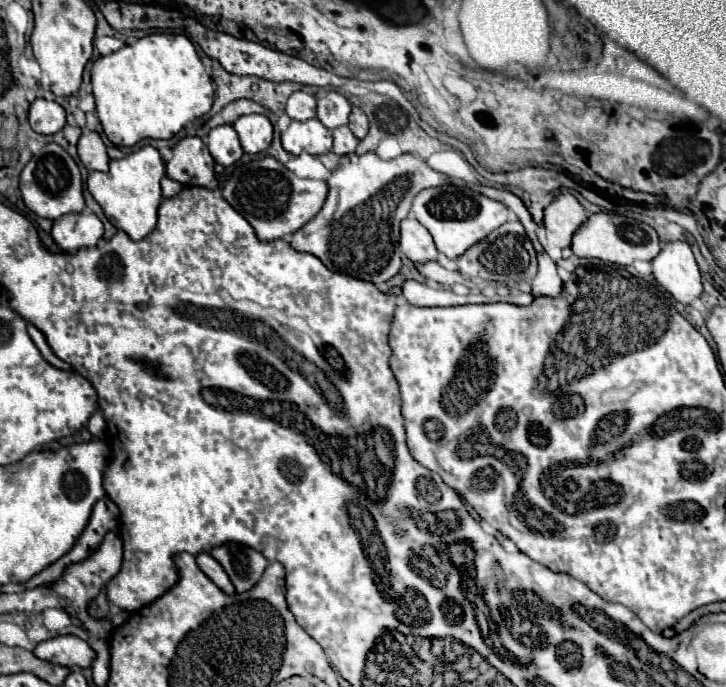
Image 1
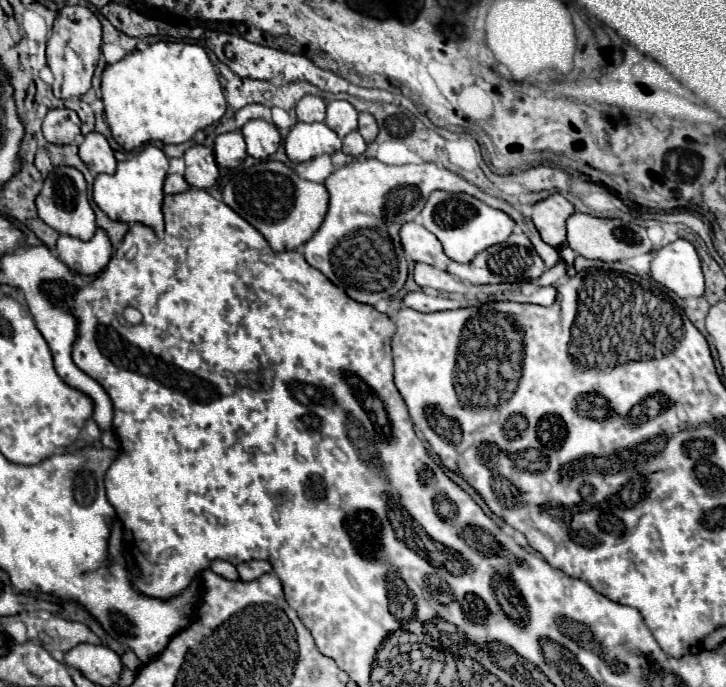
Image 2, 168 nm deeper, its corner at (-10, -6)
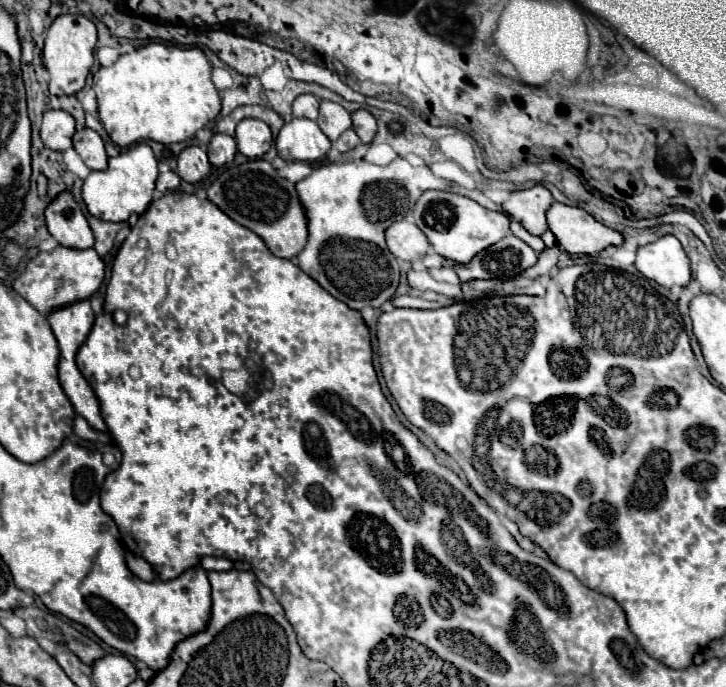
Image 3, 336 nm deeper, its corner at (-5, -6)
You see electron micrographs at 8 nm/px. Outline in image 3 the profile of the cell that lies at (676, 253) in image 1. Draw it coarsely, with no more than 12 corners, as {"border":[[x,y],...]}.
{"border":[[665,234],[637,252],[637,270],[659,286],[687,286],[691,264]]}

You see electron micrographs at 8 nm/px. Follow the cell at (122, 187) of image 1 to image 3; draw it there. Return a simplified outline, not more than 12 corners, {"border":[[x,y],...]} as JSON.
{"border":[[147,144],[109,158],[83,184],[87,210],[109,222],[143,214],[157,158]]}

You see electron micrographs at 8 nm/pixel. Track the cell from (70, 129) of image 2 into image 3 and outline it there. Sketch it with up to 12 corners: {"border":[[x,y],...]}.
{"border":[[47,110],[41,140],[51,150],[71,148],[75,118]]}

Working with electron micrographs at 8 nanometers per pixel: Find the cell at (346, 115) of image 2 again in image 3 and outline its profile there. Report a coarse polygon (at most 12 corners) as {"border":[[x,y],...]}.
{"border":[[323,100],[317,124],[331,142],[351,128],[341,104]]}

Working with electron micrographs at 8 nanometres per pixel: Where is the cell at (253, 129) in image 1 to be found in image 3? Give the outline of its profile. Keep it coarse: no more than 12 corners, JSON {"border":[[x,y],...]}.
{"border":[[263,120],[239,122],[239,152],[263,158],[273,134]]}

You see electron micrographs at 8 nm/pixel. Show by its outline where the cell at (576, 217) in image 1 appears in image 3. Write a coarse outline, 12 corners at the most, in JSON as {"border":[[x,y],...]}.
{"border":[[545,186],[513,192],[503,204],[529,234],[547,228],[555,200]]}

